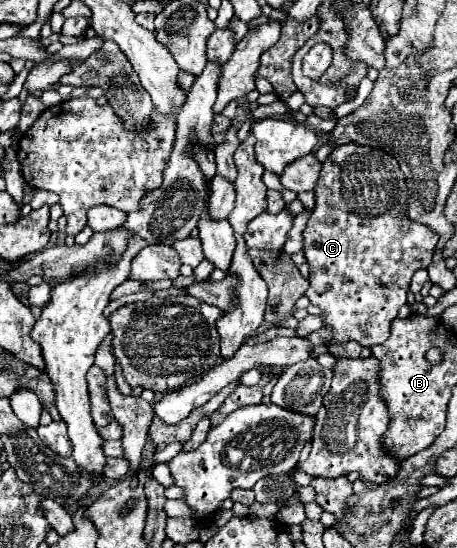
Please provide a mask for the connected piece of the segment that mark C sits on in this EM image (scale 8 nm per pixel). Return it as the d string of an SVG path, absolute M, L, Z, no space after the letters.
M346 143L346 145L340 145L336 147L330 157L324 161L322 165L322 171L320 171L320 179L314 187L314 199L316 199L316 207L308 219L308 227L304 231L304 257L306 257L306 263L310 267L310 287L306 289L306 297L310 301L310 305L316 305L318 309L322 309L320 317L324 319L324 327L328 327L332 331L330 339L326 339L328 345L334 345L334 343L346 343L346 341L358 341L360 345L364 347L372 347L372 345L378 345L382 341L386 341L390 337L390 325L392 321L396 319L398 315L398 309L402 305L406 305L406 293L410 289L410 279L414 275L414 271L418 269L426 269L430 263L432 263L432 255L434 255L434 247L438 243L440 237L436 237L434 231L430 231L428 227L416 223L416 221L410 221L408 217L404 217L404 209L406 209L406 201L408 201L408 191L406 191L406 181L404 181L404 173L400 171L400 165L398 161L384 153L382 149L374 149L374 147L364 147L364 145L356 145L356 143Z

